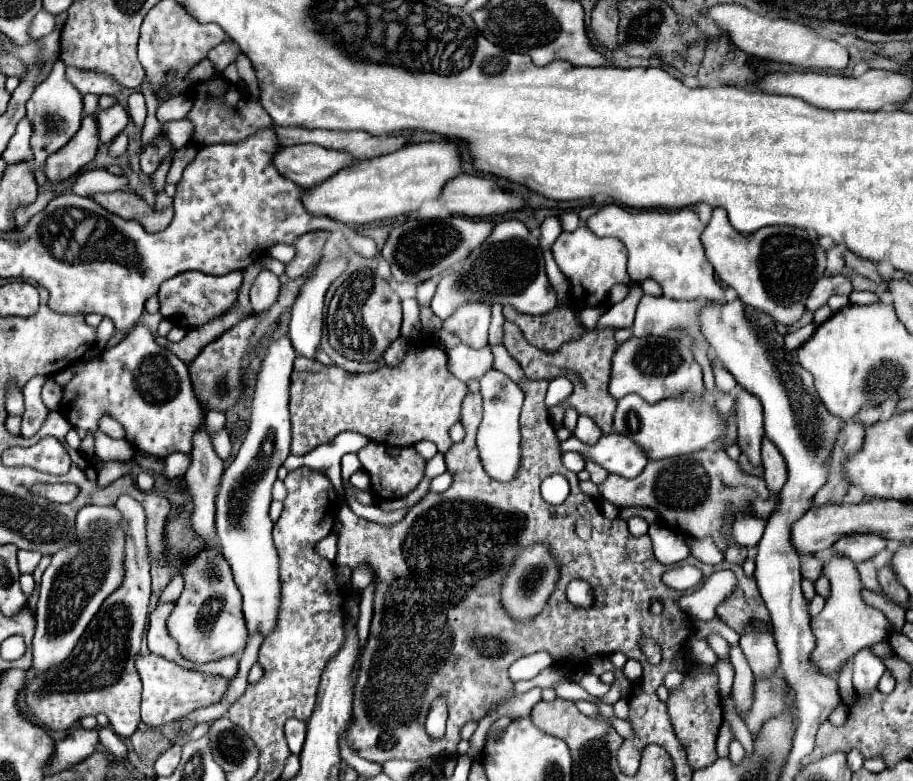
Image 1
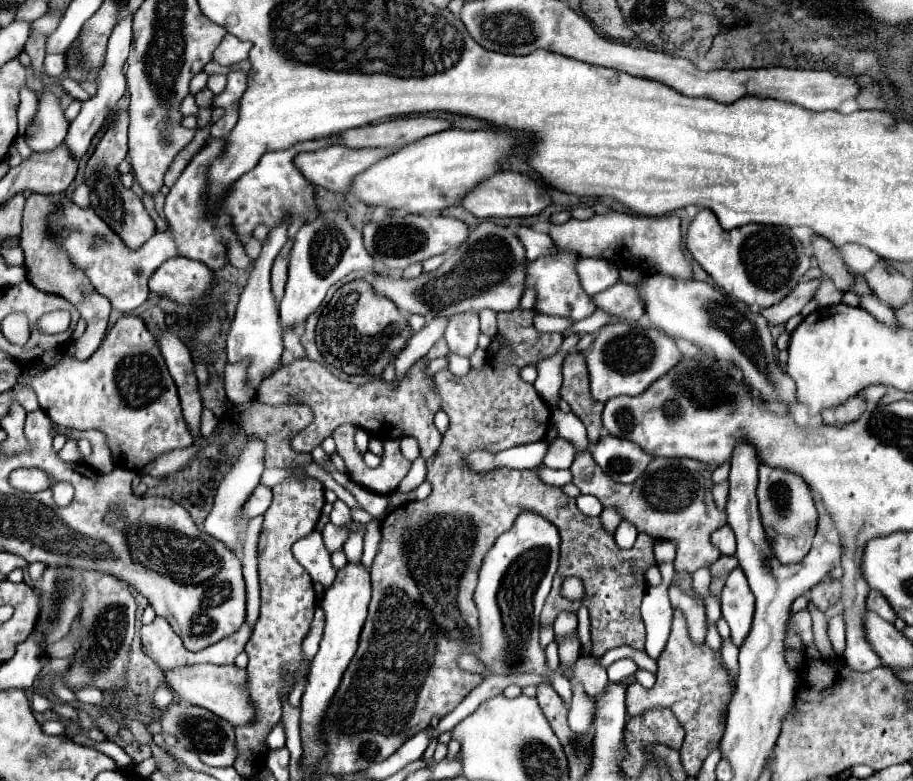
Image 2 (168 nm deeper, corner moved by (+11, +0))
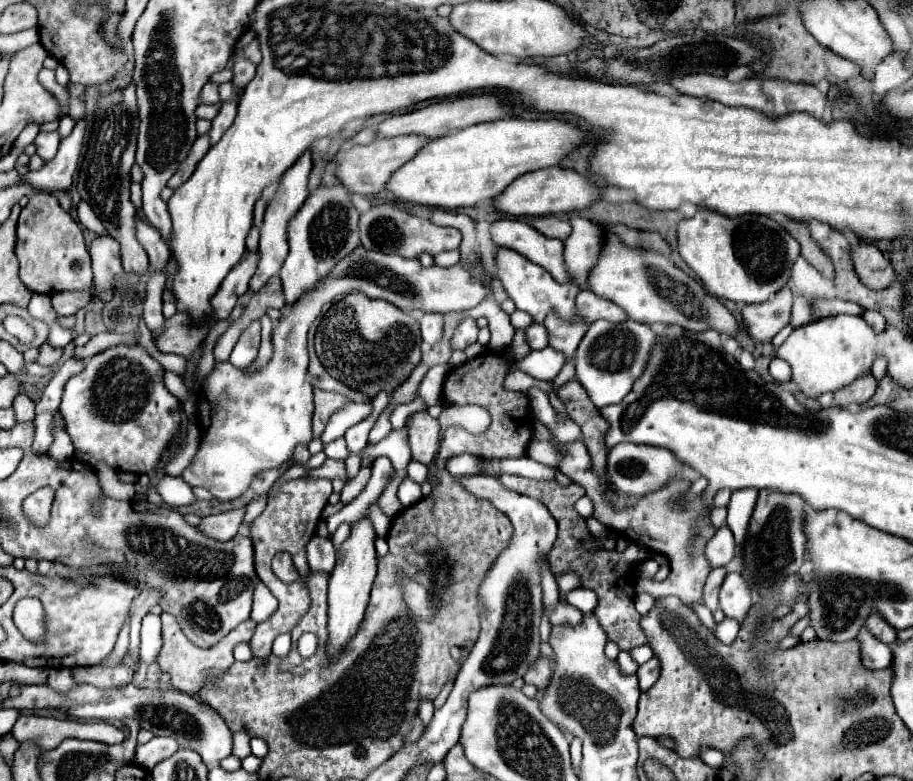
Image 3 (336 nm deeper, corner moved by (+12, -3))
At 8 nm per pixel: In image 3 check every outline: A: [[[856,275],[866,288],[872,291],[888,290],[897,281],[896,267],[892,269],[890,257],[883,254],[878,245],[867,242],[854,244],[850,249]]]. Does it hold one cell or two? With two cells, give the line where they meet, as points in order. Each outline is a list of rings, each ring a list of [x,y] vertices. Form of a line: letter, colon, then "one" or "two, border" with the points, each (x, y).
A: one

